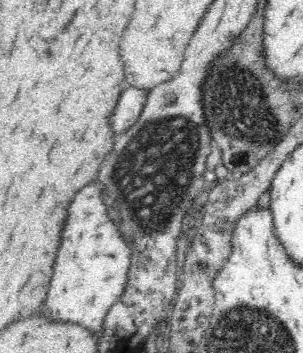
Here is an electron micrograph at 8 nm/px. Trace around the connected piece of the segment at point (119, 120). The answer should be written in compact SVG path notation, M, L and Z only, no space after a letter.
M135 88L123 90L115 108L113 108L113 114L109 118L111 130L122 133L129 128L140 115L147 97L148 95L145 92L137 92Z

